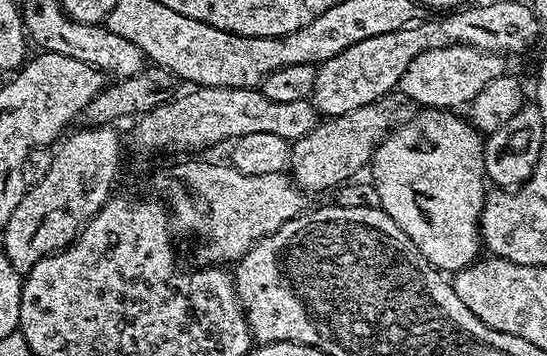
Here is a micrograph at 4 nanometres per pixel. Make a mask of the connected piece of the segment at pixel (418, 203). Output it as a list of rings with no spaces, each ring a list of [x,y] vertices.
[[[424,108],[413,113],[408,121],[380,141],[370,163],[372,182],[376,185],[375,201],[380,209],[386,211],[390,220],[394,220],[394,224],[398,224],[406,236],[410,236],[426,261],[441,272],[464,270],[482,254],[480,214],[484,211],[486,197],[485,135],[467,117],[460,115],[459,118],[456,114],[459,113],[451,109],[435,108]]]

